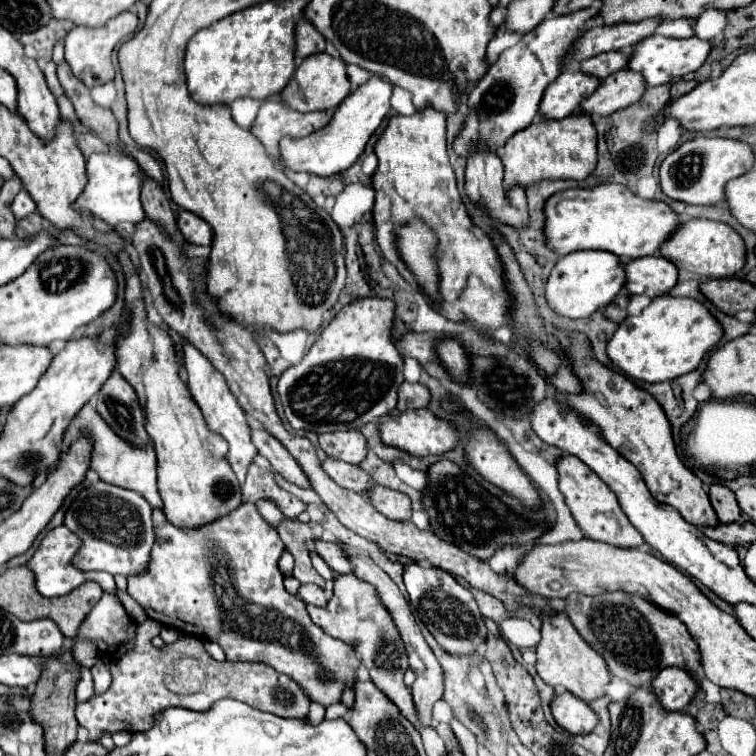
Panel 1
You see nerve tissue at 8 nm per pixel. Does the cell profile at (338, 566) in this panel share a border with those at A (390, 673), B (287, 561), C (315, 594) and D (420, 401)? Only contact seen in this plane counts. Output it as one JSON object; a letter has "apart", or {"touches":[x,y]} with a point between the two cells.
{"A":{"touches":[343,573]},"B":"apart","C":"apart","D":"apart"}

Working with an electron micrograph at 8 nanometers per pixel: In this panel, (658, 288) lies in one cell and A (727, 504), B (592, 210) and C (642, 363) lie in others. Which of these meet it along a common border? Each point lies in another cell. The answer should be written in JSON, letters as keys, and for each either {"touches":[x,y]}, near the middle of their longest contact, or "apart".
{"A":"apart","B":{"touches":[640,256]},"C":{"touches":[660,295]}}

